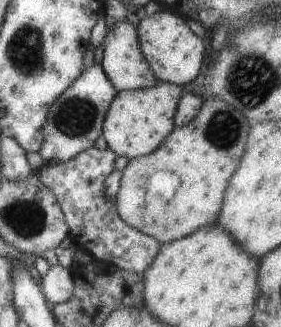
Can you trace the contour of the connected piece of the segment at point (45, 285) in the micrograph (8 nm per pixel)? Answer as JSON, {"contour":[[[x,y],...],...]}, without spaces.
{"contour":[[[59,264],[51,266],[41,276],[41,293],[51,307],[66,302],[71,297],[74,290],[72,285],[70,268],[61,267]]]}

